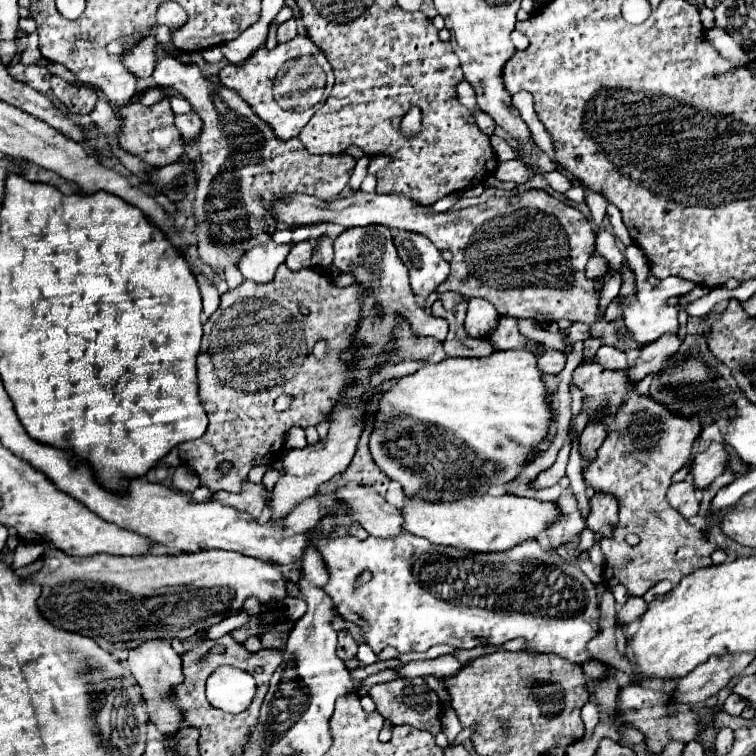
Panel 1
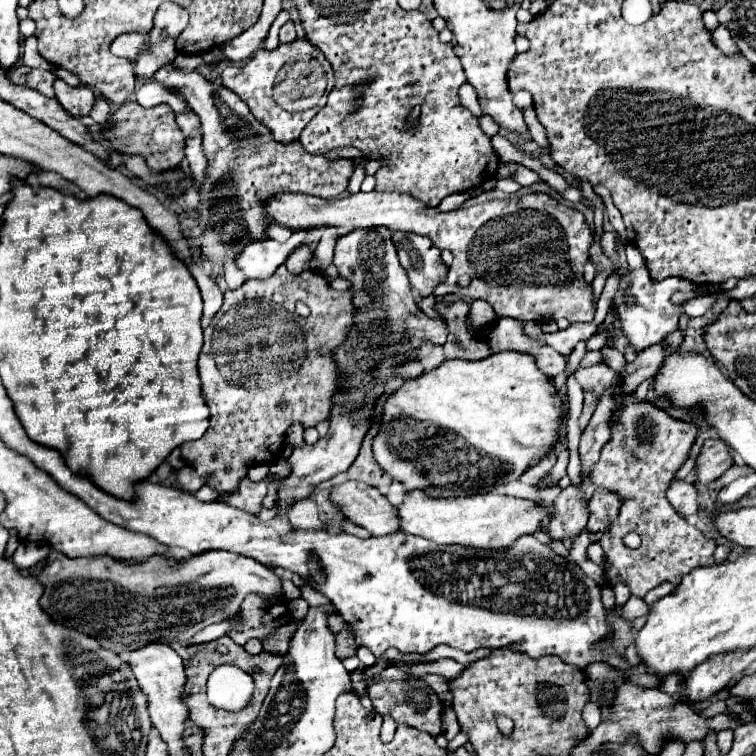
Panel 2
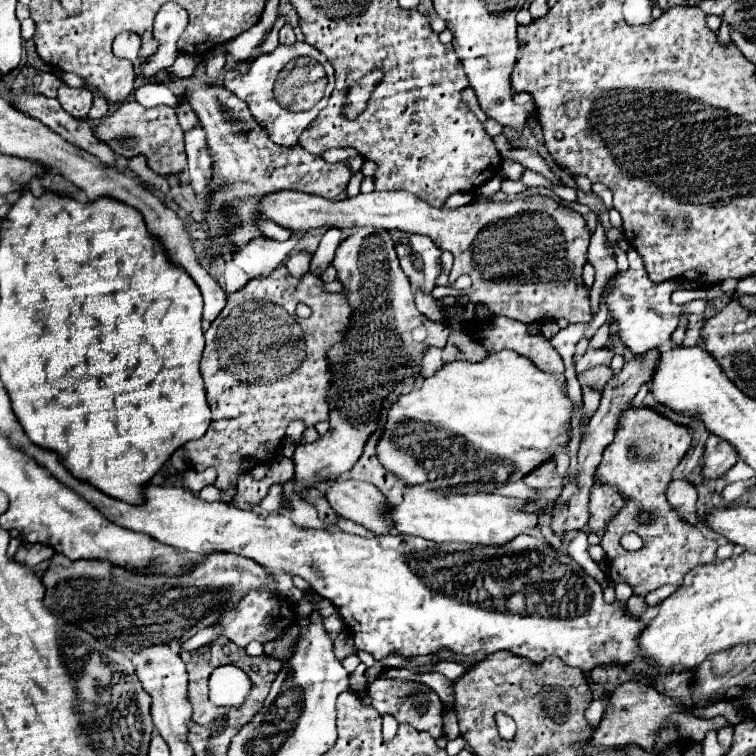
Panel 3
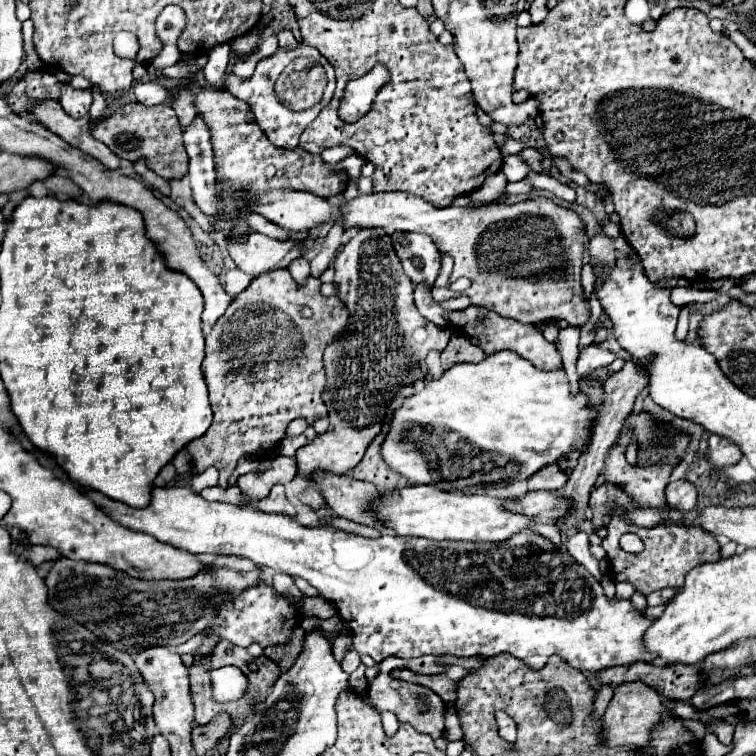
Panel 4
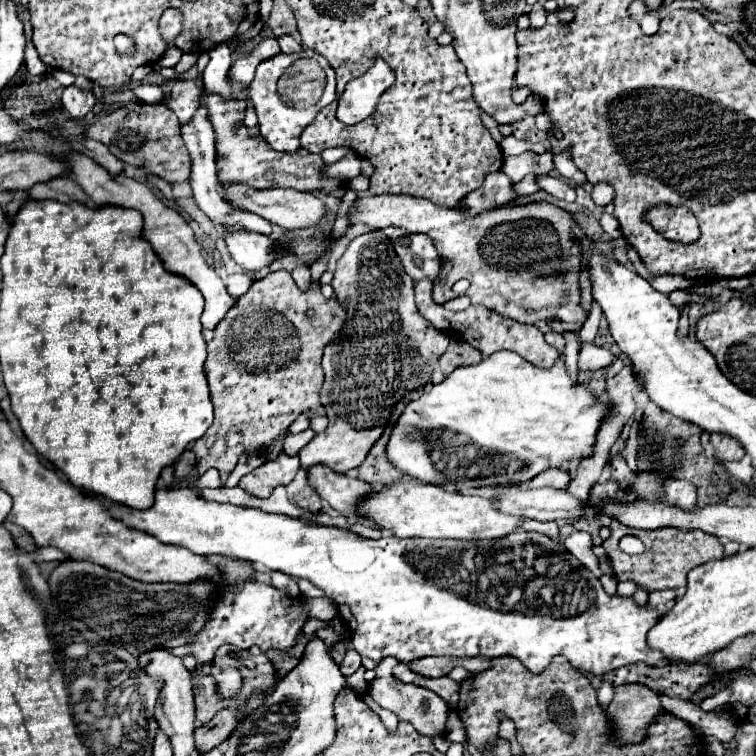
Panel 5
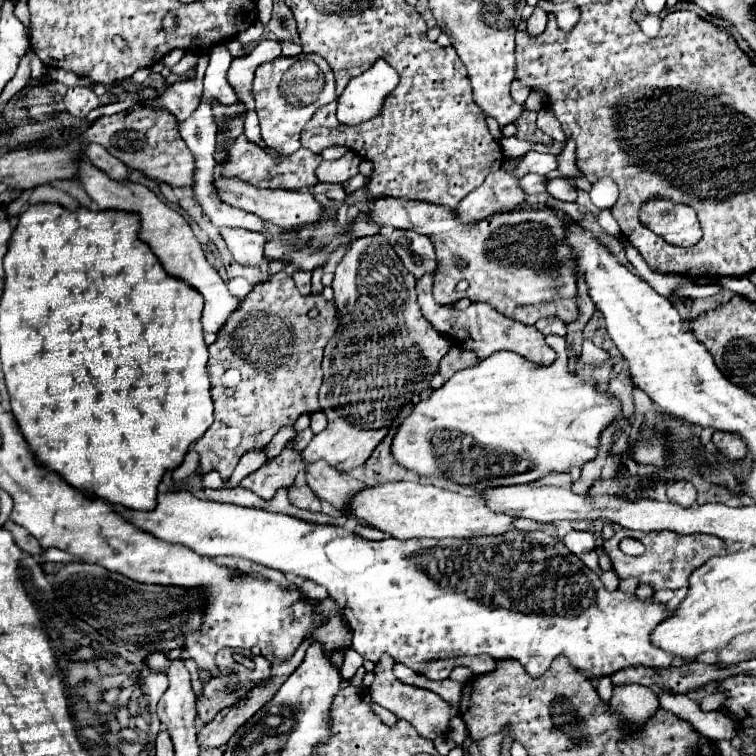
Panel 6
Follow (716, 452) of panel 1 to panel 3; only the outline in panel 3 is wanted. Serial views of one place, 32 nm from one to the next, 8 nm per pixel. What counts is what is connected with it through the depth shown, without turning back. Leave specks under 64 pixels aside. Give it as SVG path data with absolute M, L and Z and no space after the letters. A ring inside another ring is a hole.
M710 436L704 446L704 456L702 456L702 480L714 480L720 478L730 466L736 464L736 450L728 446L718 436Z

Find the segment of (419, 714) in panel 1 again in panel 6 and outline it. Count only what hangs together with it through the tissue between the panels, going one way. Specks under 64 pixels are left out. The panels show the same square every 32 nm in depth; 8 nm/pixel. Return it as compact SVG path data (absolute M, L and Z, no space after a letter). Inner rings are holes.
M382 658L378 664L376 664L376 678L370 686L370 696L372 696L372 702L380 704L382 708L394 712L400 720L406 720L410 722L420 736L424 738L438 738L438 736L444 736L446 730L448 730L448 722L454 714L458 714L456 708L452 708L448 702L444 702L438 694L430 692L430 690L424 690L424 688L418 688L418 686L408 686L408 684L402 684L394 674L392 674L392 662L390 658Z

